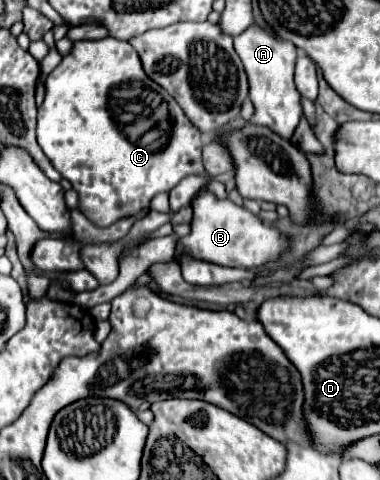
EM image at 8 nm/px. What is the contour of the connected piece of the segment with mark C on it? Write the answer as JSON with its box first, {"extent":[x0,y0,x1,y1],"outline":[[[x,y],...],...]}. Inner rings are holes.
{"extent":[37,36,213,228],"outline":[[[113,36],[101,40],[79,40],[73,50],[45,80],[45,100],[37,116],[37,140],[57,172],[79,192],[81,212],[97,226],[105,228],[123,216],[147,208],[157,192],[171,190],[185,176],[213,178],[201,162],[201,132],[189,122],[177,102],[161,90],[141,68],[139,54],[129,42]]]}

